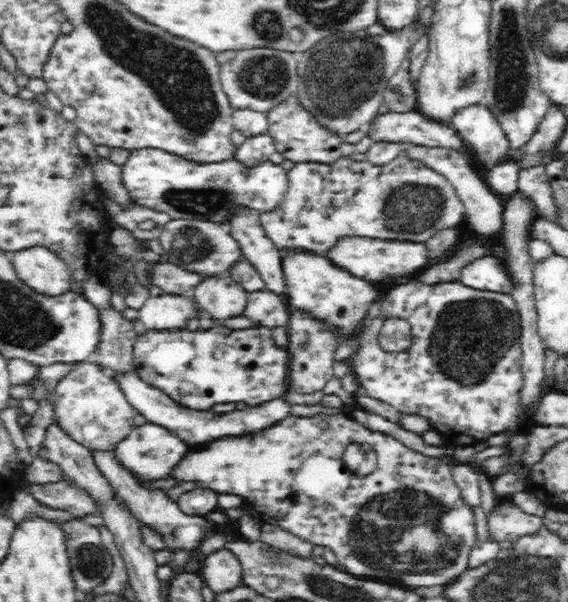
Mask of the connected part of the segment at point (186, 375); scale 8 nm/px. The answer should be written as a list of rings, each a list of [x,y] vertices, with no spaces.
[[[261,325],[247,329],[213,327],[207,331],[148,330],[135,344],[134,371],[143,381],[162,389],[175,401],[191,409],[209,409],[216,403],[238,401],[251,406],[277,399],[289,390],[290,359],[287,347],[275,344],[271,328]]]

